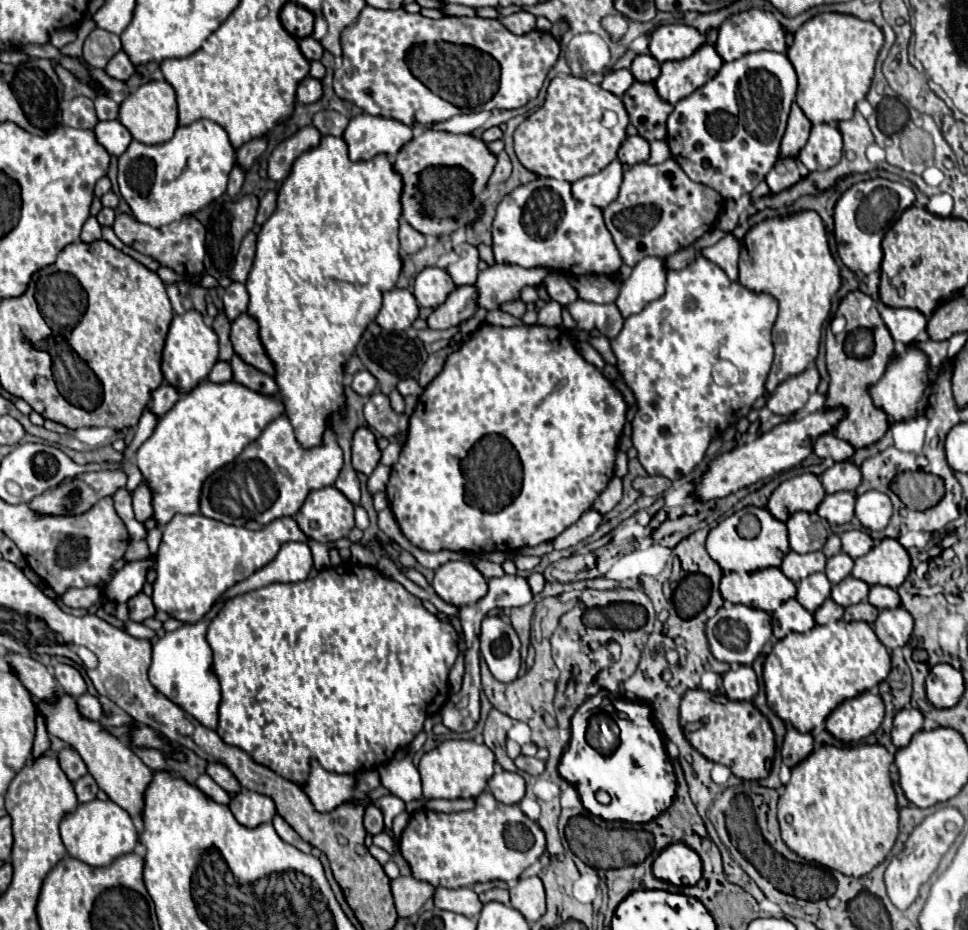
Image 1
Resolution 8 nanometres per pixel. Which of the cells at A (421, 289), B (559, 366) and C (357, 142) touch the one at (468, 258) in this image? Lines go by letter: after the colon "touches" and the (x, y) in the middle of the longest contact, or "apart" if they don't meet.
A: touches (451, 277)
B: apart
C: apart

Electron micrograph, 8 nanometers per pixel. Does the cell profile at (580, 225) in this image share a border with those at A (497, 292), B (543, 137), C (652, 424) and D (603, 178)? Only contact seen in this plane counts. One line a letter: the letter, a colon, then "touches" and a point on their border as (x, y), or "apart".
A: touches (523, 266)
B: touches (555, 178)
C: apart
D: touches (583, 201)

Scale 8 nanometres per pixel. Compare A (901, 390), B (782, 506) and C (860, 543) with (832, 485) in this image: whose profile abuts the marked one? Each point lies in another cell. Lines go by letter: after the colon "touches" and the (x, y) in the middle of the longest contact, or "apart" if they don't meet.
A: apart
B: touches (822, 485)
C: apart

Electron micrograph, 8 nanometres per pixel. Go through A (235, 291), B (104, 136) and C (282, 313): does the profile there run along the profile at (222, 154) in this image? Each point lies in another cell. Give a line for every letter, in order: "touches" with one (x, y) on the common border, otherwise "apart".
A: apart
B: touches (125, 149)
C: apart

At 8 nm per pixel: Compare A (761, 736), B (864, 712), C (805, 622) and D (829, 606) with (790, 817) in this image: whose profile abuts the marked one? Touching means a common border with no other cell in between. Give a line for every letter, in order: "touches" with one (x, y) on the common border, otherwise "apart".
A: apart
B: touches (853, 742)
C: apart
D: apart

